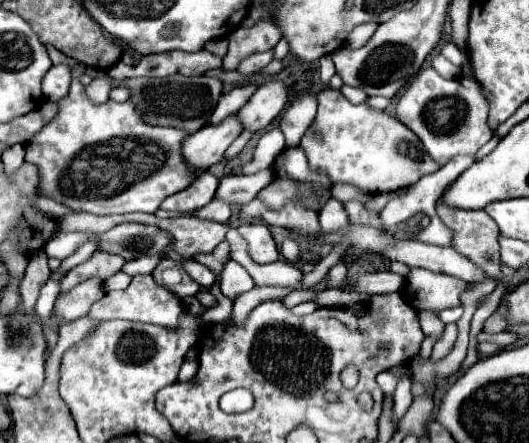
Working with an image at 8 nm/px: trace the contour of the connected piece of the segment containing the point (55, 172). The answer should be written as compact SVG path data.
M81 68L73 70L71 90L57 102L57 116L25 144L25 162L39 168L39 192L73 212L97 216L157 212L165 196L183 190L197 178L179 156L179 144L187 134L163 126L145 126L129 100L123 104L111 100L99 106L91 104L79 82L81 74Z

